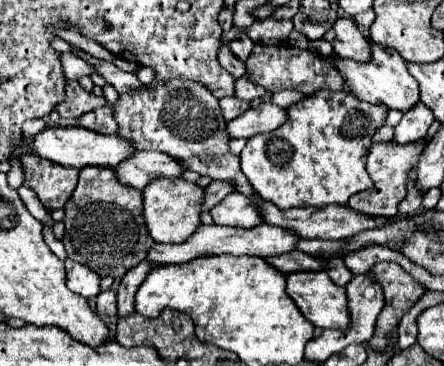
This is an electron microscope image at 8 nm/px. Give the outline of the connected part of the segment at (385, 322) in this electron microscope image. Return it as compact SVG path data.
M378 262L372 266L372 276L382 284L386 306L382 308L376 332L384 334L384 330L392 330L392 326L398 326L400 318L414 306L414 302L424 294L424 286L420 286L408 272L404 272L396 262Z

